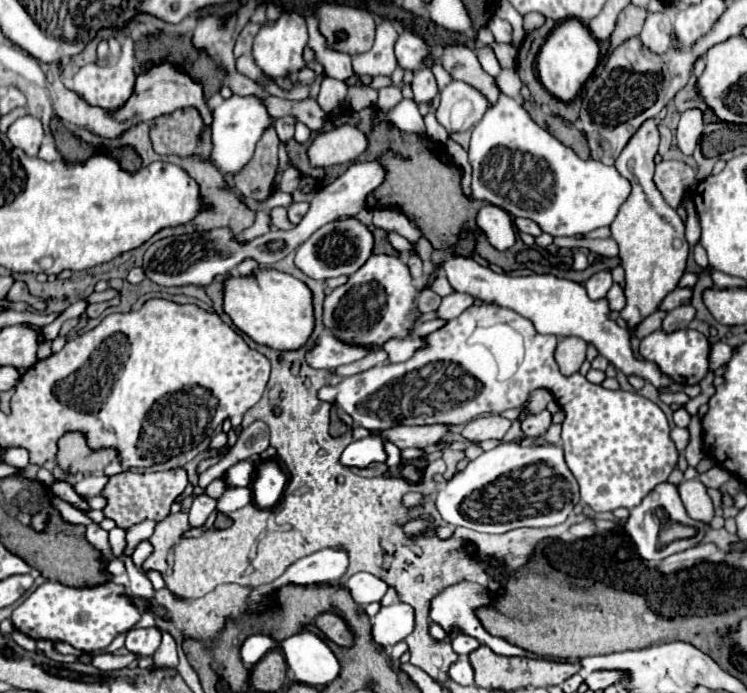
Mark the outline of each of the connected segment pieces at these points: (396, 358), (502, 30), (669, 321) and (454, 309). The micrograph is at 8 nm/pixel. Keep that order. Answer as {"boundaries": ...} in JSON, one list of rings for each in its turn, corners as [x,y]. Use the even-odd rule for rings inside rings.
{"boundaries":[[[[393,338],[389,342],[383,344],[385,350],[389,352],[389,360],[391,362],[405,362],[413,356],[415,348],[423,346],[423,338],[405,338],[405,340],[399,340],[399,338]]],[[[495,16],[495,18],[491,18],[487,28],[493,32],[495,42],[511,42],[511,24],[507,20],[501,20]]],[[[691,304],[679,306],[679,308],[671,310],[671,312],[667,314],[667,318],[663,320],[663,332],[681,330],[681,328],[685,328],[693,318],[695,318],[695,308],[693,308]]],[[[451,292],[449,296],[443,296],[441,298],[441,304],[439,308],[435,310],[437,312],[437,318],[441,320],[451,320],[455,316],[459,316],[465,308],[469,308],[475,300],[467,294],[461,294],[461,292]]]]}

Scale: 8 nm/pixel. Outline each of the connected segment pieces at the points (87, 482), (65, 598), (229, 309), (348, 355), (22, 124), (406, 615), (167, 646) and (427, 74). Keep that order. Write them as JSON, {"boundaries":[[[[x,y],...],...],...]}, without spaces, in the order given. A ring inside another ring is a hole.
{"boundaries":[[[[97,472],[95,476],[83,476],[83,480],[75,484],[75,492],[79,496],[83,496],[83,498],[93,498],[93,496],[101,494],[101,490],[107,484],[107,480],[109,478],[105,474],[101,474],[101,472]]],[[[49,580],[13,610],[11,620],[17,630],[35,640],[61,640],[77,650],[103,650],[117,634],[131,630],[139,622],[139,608],[127,596],[125,586],[113,580],[93,588],[71,588]]],[[[271,268],[255,270],[251,276],[231,276],[225,282],[225,312],[253,342],[287,352],[305,346],[315,328],[313,294],[307,284],[291,274]]],[[[325,332],[315,348],[311,350],[311,356],[307,356],[307,362],[315,368],[329,368],[335,370],[337,366],[343,364],[351,364],[359,358],[363,358],[365,354],[369,354],[369,350],[365,346],[357,346],[357,344],[349,344],[339,340],[333,332]]],[[[27,114],[27,116],[17,118],[9,126],[7,138],[11,140],[11,144],[21,148],[27,156],[37,156],[41,140],[43,140],[43,126],[35,116]]],[[[397,602],[391,606],[383,606],[375,618],[371,618],[373,624],[373,638],[379,646],[389,650],[397,642],[405,640],[413,628],[415,628],[415,610],[413,606],[405,602]]],[[[163,634],[161,646],[153,654],[153,666],[157,666],[157,668],[175,668],[177,666],[175,640],[169,634]]],[[[421,68],[415,72],[413,76],[413,94],[415,94],[415,102],[429,102],[437,96],[439,88],[435,82],[435,76],[431,72],[431,68]]]]}

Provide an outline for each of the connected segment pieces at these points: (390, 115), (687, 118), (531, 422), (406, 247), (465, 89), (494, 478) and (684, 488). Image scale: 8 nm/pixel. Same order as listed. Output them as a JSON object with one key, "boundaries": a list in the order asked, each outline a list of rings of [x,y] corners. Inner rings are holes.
{"boundaries":[[[[403,100],[393,110],[387,110],[387,112],[377,110],[377,112],[379,112],[379,116],[375,116],[375,122],[379,122],[379,120],[393,122],[403,132],[415,132],[415,134],[425,132],[423,116],[417,110],[417,104],[413,100]]],[[[699,108],[685,110],[677,126],[677,146],[683,154],[693,154],[697,140],[703,132],[703,112]]],[[[543,410],[539,414],[529,414],[521,422],[521,428],[523,428],[525,436],[537,438],[537,436],[541,436],[549,428],[549,424],[551,424],[551,414],[549,414],[549,410]]],[[[389,232],[389,242],[391,242],[391,246],[393,246],[397,252],[401,252],[401,254],[409,254],[409,250],[415,248],[415,246],[409,244],[403,236],[399,236],[397,232]]],[[[453,80],[439,94],[435,118],[449,134],[463,132],[481,120],[487,106],[489,104],[479,90],[471,88],[467,82]]],[[[513,442],[501,444],[493,450],[483,452],[479,458],[471,460],[461,472],[455,472],[447,484],[435,496],[435,508],[447,524],[465,526],[477,532],[503,534],[515,528],[543,528],[557,526],[567,520],[579,502],[579,486],[575,476],[565,464],[563,450],[553,444],[533,444],[521,448]]],[[[683,480],[679,484],[679,494],[685,504],[687,514],[693,520],[699,520],[703,524],[709,524],[713,520],[713,516],[715,516],[713,502],[707,494],[707,488],[699,480]]]]}

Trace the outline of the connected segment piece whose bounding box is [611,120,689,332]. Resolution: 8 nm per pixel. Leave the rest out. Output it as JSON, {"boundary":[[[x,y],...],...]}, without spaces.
{"boundary":[[[647,120],[615,160],[615,168],[621,176],[625,176],[631,182],[633,188],[611,224],[613,240],[619,244],[619,258],[625,270],[627,304],[621,310],[621,318],[627,322],[629,332],[635,330],[637,324],[645,320],[649,314],[653,314],[663,302],[663,298],[677,288],[689,256],[683,220],[677,214],[677,210],[663,200],[661,192],[653,182],[653,156],[657,154],[657,146],[657,124],[655,120]]]}

